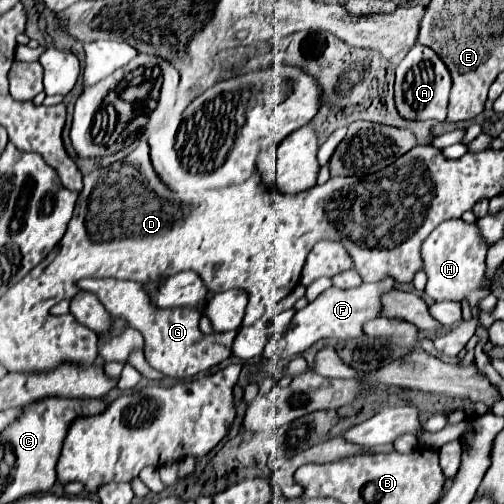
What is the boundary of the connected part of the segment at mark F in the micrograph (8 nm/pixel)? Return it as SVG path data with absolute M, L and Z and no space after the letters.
M383 280L377 284L361 284L359 288L351 290L339 290L329 288L329 292L323 292L317 300L309 302L303 310L295 312L291 320L291 328L279 338L271 338L263 350L265 360L289 360L297 354L303 354L309 350L317 340L323 338L335 338L335 340L351 340L363 334L361 326L367 320L377 318L377 312L381 312L381 292L393 290L393 280Z

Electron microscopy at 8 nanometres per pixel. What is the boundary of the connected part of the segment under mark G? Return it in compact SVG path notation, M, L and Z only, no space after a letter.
M97 278L97 280L81 280L79 288L85 292L95 294L101 304L107 308L107 312L113 318L123 318L131 328L137 328L143 334L145 340L145 360L151 368L163 372L171 378L189 378L199 372L211 370L213 366L219 366L231 356L231 346L237 336L237 330L231 332L213 332L209 336L203 336L199 332L198 322L201 318L201 310L193 306L181 306L181 308L165 308L157 310L147 302L147 294L143 286L137 282L123 282L113 278Z

